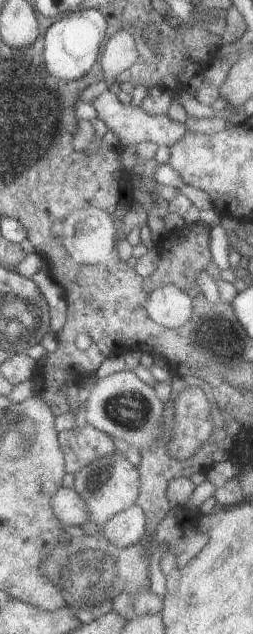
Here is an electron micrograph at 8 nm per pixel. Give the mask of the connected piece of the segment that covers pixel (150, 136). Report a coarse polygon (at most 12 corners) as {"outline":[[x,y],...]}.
{"outline":[[112,92],[88,102],[117,137],[117,148],[153,142],[170,146],[184,123],[123,105]]}

